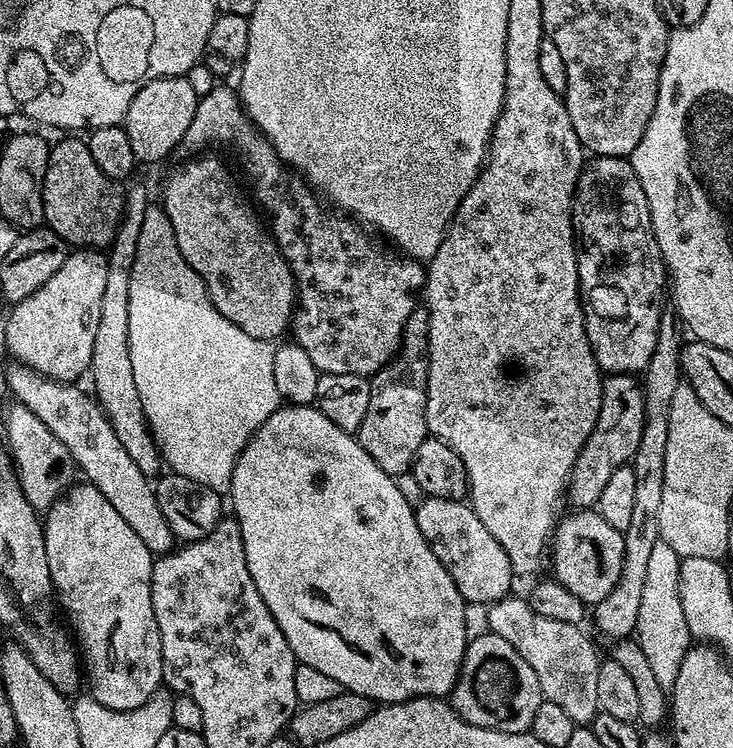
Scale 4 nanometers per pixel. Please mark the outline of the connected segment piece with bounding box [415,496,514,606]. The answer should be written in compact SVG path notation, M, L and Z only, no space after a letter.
M430 496L421 499L415 510L422 538L426 538L430 550L434 550L434 558L446 566L446 574L454 578L454 586L458 586L465 602L487 606L504 599L513 591L514 573L510 558L506 558L506 552L498 546L494 534L482 526L482 518L474 514L471 503Z

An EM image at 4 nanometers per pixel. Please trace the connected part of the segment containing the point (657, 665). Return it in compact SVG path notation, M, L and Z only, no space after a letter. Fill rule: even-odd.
M663 543L656 544L650 554L646 569L646 583L642 589L642 606L638 606L638 622L634 639L640 645L642 654L650 661L650 670L665 690L674 686L674 678L678 678L678 670L682 660L686 658L694 641L690 634L690 626L686 626L686 613L682 610L682 598L678 594L678 578L680 577L681 558L673 547Z

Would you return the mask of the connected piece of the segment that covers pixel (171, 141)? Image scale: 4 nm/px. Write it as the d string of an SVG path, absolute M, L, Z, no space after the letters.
M163 76L140 85L122 125L137 161L152 164L155 160L164 160L176 147L184 144L186 130L190 130L190 122L194 122L197 99L186 76Z

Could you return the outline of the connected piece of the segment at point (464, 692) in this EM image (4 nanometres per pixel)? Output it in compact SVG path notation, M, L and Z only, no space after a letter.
M487 630L481 632L481 636L473 635L469 639L460 677L450 693L450 703L468 724L499 732L528 732L534 722L534 713L544 700L538 686L538 674L534 674L526 658L522 658L506 638L498 638L498 634Z

